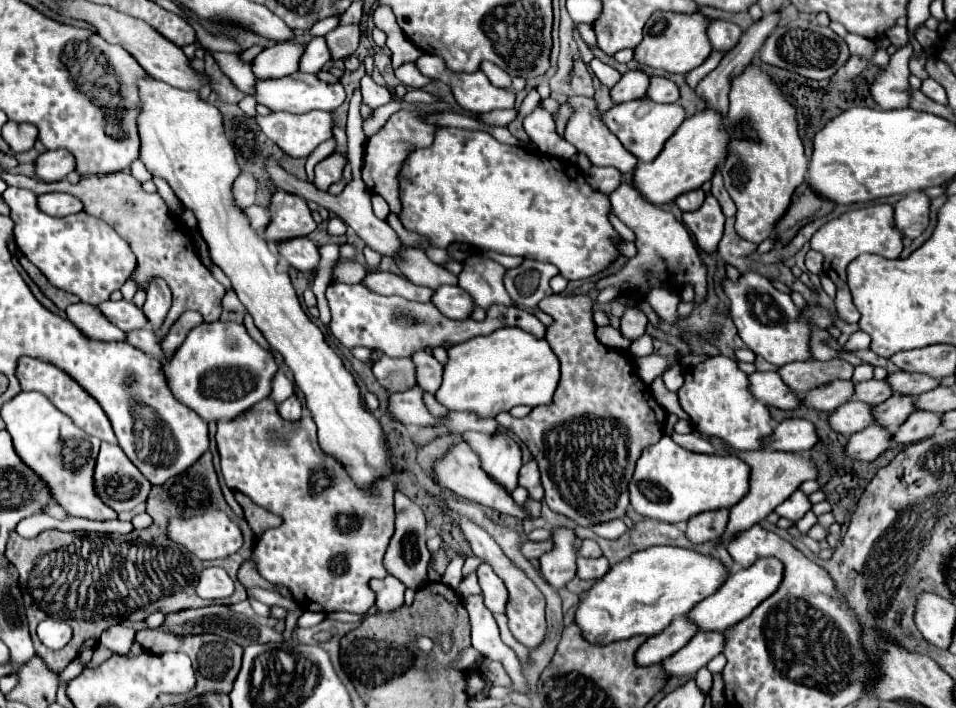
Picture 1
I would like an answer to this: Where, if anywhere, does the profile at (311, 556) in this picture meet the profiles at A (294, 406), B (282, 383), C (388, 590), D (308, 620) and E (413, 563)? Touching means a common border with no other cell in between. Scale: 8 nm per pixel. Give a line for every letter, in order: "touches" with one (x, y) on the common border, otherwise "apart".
A: touches (283, 418)
B: touches (273, 401)
C: touches (373, 589)
D: touches (314, 611)
E: touches (392, 535)

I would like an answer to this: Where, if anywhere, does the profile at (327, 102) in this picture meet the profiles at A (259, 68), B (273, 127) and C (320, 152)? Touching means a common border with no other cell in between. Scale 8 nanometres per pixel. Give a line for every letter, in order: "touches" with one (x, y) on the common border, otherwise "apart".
A: touches (276, 77)
B: touches (303, 112)
C: apart

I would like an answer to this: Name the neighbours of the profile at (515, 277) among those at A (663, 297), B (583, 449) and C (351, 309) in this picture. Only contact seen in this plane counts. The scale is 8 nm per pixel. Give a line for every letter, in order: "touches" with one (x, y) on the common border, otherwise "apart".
A: apart
B: touches (542, 299)
C: touches (523, 308)

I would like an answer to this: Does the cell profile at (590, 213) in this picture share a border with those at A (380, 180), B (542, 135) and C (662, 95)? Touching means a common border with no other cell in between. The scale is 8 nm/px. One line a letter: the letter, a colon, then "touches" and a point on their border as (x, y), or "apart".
A: touches (402, 165)
B: touches (550, 155)
C: apart

